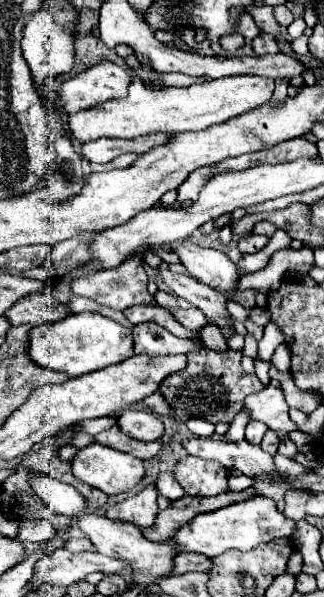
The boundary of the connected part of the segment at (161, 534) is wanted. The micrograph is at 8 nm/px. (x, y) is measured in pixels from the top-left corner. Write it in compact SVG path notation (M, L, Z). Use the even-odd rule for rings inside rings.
M248 487L248 489L240 491L240 493L234 493L234 491L220 493L216 497L184 495L182 499L172 501L172 505L168 509L160 511L156 515L154 525L148 527L148 529L142 529L142 533L150 541L168 541L168 539L172 539L176 535L176 529L180 529L180 525L186 525L198 513L210 513L210 511L216 511L220 507L228 507L232 503L246 501L250 497L256 497L254 487Z

